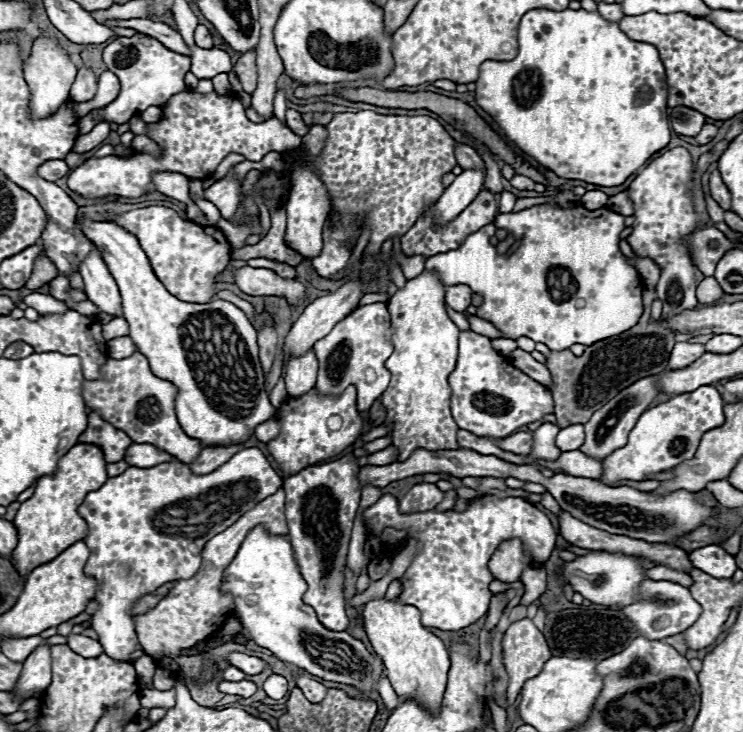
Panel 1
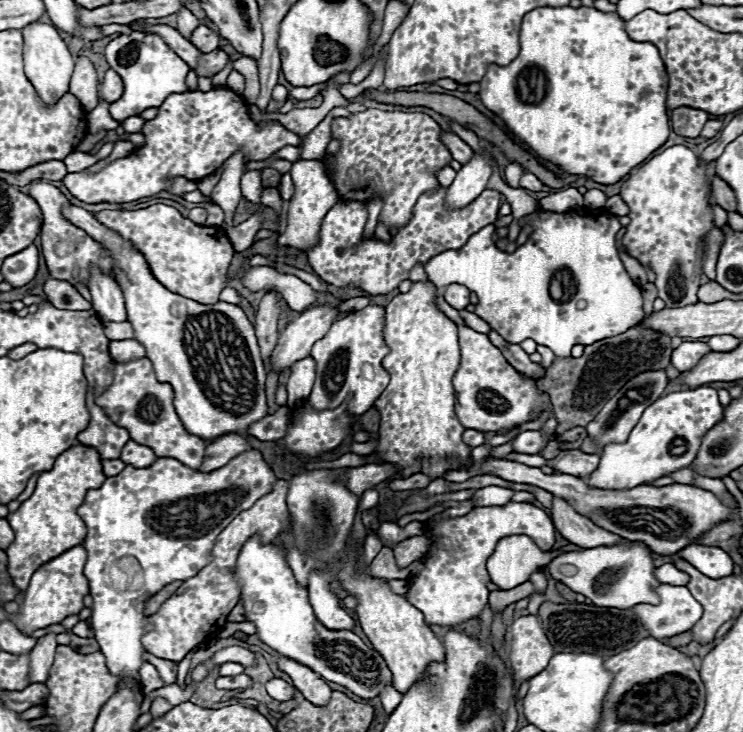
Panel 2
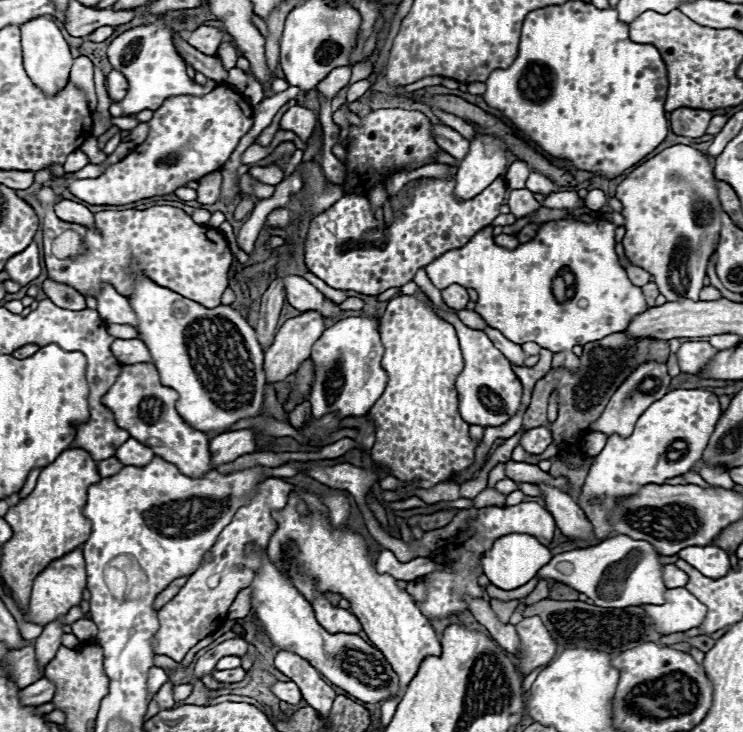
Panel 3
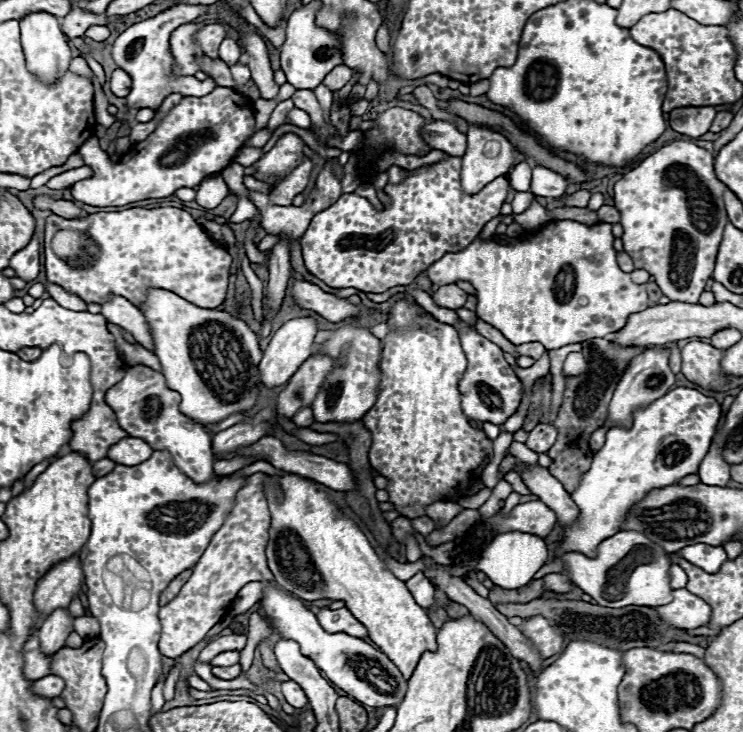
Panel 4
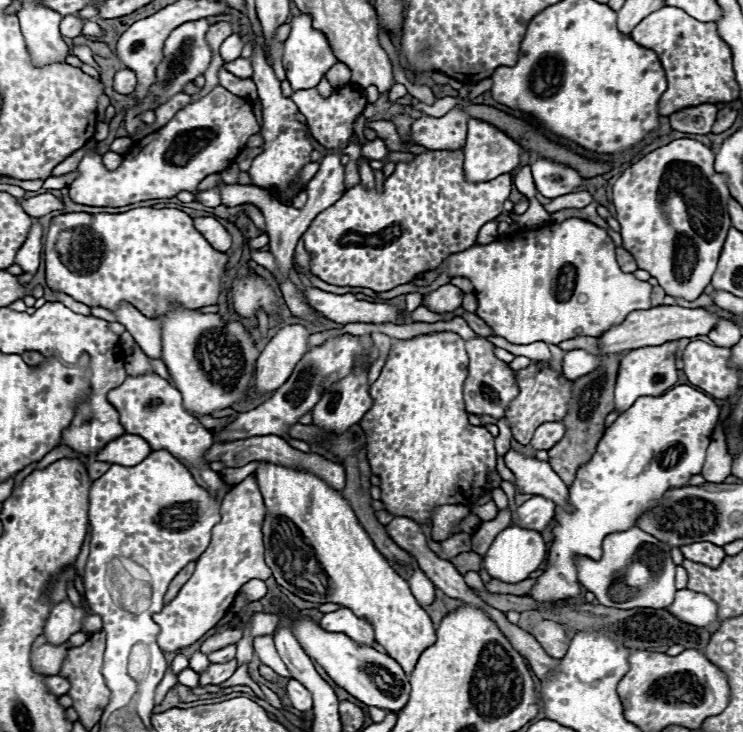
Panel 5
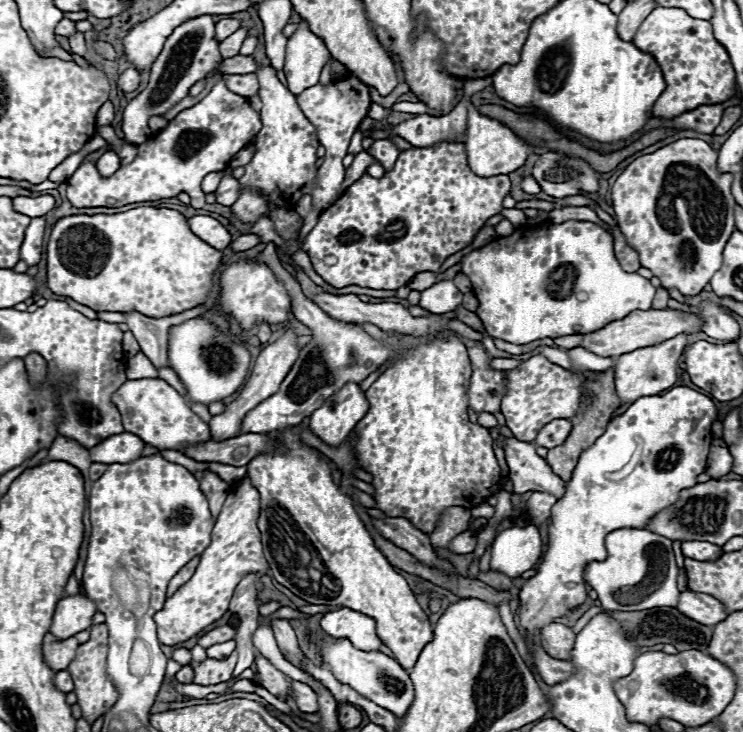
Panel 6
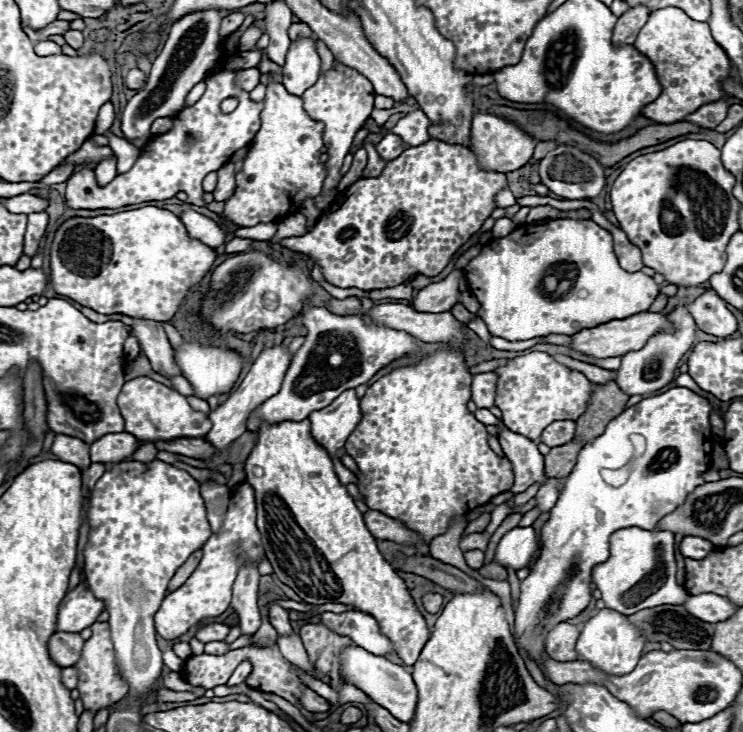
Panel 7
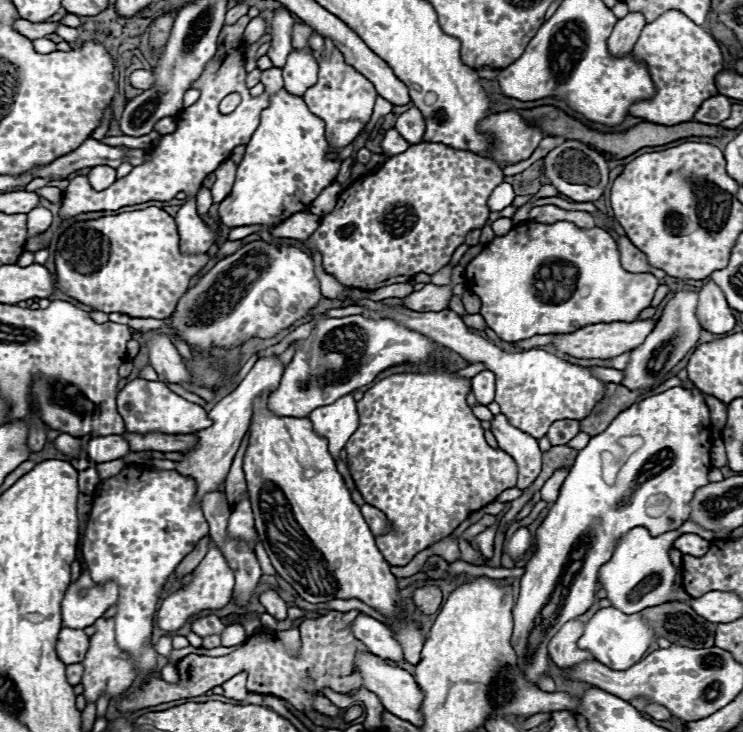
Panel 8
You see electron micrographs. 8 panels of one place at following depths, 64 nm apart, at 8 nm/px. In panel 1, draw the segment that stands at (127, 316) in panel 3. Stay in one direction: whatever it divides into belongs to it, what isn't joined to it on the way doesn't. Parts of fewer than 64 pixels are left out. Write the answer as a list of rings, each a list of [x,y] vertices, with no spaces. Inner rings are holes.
[[[94,246],[88,252],[88,258],[80,262],[80,274],[84,278],[84,288],[88,298],[100,308],[100,312],[106,312],[114,318],[122,316],[122,302],[120,302],[120,292],[110,276],[98,248]]]

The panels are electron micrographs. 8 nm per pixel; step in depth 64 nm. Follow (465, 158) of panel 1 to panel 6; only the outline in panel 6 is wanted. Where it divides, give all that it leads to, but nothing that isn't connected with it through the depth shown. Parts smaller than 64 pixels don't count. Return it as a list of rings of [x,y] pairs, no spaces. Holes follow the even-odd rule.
[[[492,77],[475,78],[466,80],[463,85],[464,96],[456,108],[446,116],[430,116],[430,114],[418,114],[412,120],[400,122],[392,132],[408,140],[416,148],[424,146],[436,146],[440,142],[456,144],[466,134],[467,106],[470,97],[477,91],[483,90],[492,84]]]

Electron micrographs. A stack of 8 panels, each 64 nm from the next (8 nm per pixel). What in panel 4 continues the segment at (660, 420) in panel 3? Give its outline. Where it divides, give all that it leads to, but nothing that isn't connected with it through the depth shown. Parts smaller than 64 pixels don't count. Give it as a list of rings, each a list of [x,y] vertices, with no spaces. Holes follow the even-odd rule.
[[[676,388],[670,390],[666,396],[654,400],[650,406],[634,412],[634,424],[630,430],[624,428],[610,428],[606,434],[606,444],[594,454],[590,470],[582,476],[580,486],[572,492],[572,500],[580,508],[580,518],[574,526],[564,530],[564,538],[560,542],[560,550],[556,556],[566,554],[568,550],[584,552],[588,556],[596,556],[596,546],[604,540],[610,538],[612,534],[620,532],[620,524],[624,522],[628,510],[632,504],[636,504],[644,494],[648,494],[652,488],[660,486],[670,486],[672,482],[696,474],[700,462],[704,460],[710,440],[716,432],[716,424],[720,420],[720,404],[716,398],[710,398],[694,388]]]

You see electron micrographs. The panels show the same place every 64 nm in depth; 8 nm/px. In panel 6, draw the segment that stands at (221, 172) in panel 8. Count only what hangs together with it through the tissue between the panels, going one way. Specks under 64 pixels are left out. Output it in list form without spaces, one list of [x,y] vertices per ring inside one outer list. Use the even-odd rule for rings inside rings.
[[[224,174],[222,182],[216,190],[216,202],[224,204],[224,206],[232,206],[232,202],[236,202],[236,198],[240,198],[240,190],[242,190],[242,186],[238,184],[238,180]]]

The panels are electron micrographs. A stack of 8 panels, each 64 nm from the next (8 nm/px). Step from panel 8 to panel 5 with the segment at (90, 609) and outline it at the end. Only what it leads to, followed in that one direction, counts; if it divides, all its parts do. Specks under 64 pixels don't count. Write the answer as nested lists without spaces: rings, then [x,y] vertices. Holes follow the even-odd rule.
[[[68,600],[56,604],[56,606],[50,610],[50,616],[48,616],[46,626],[44,626],[44,636],[46,636],[48,644],[60,646],[60,644],[68,642],[68,638],[70,638],[74,632],[80,632],[82,620],[84,620],[86,616],[90,616],[90,610],[88,610],[86,606],[74,608]]]

